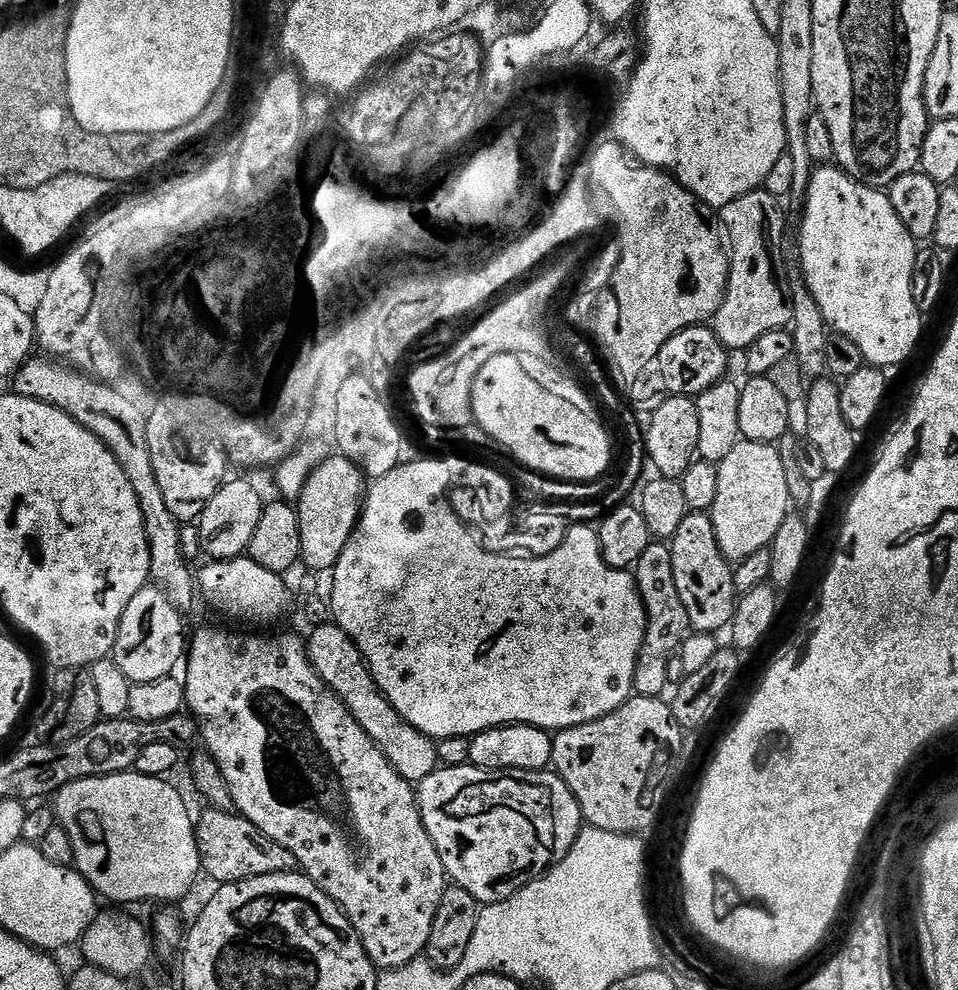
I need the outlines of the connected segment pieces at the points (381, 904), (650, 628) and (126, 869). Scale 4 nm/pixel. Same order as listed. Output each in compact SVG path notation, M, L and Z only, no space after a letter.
M200 628L193 636L191 633L182 679L187 711L196 717L203 747L218 762L226 778L235 811L254 822L254 826L258 826L262 834L274 838L278 846L286 846L286 850L294 854L299 871L309 876L348 915L364 944L366 954L377 969L401 968L406 966L406 962L421 959L422 953L428 947L434 918L438 914L438 906L442 902L442 894L446 887L442 858L430 834L426 834L426 826L420 817L420 803L416 800L416 788L409 780L402 778L402 774L398 774L394 766L390 766L386 754L382 754L382 750L370 738L370 734L366 734L366 730L358 726L348 707L322 682L308 657L307 643L296 636L239 636L238 633L227 632L224 628Z
M653 542L646 546L642 558L638 558L634 575L636 588L648 615L648 625L638 654L638 662L634 666L632 690L635 695L646 698L663 697L664 691L669 691L670 688L667 682L670 660L680 652L681 644L690 628L686 605L678 594L678 582L674 582L674 558L671 547L664 542Z
M129 770L119 772L113 776L103 776L102 778L82 778L78 782L70 782L62 786L54 793L54 811L56 813L56 823L63 826L66 834L70 834L70 843L74 845L75 869L81 872L90 882L92 889L101 897L113 900L113 905L128 906L124 904L136 904L139 900L180 900L196 884L196 879L201 879L202 869L200 867L200 851L196 841L196 825L194 816L188 813L188 804L184 801L184 796L172 784L167 784L167 779L159 776L143 776L140 772Z

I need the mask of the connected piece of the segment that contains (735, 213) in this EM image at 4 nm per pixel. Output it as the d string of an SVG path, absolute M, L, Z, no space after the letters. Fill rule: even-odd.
M757 190L742 194L742 198L734 198L734 202L719 209L718 220L730 245L728 289L710 327L729 350L746 350L762 334L791 325L790 292L787 287L780 288L779 264L784 252L784 212L780 204L777 197Z

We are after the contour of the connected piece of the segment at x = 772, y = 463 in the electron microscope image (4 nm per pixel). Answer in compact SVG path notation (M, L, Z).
M741 439L740 443L734 446L734 450L730 450L730 454L726 454L726 458L719 461L718 494L714 498L710 513L716 541L724 557L730 562L739 562L750 558L750 554L765 551L778 534L782 522L790 514L791 504L790 490L786 486L786 470L779 447Z

